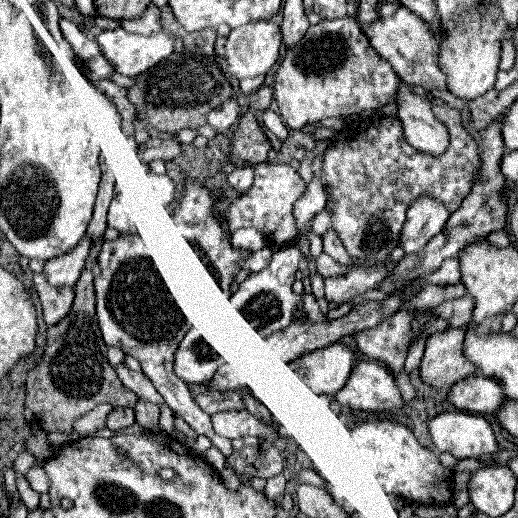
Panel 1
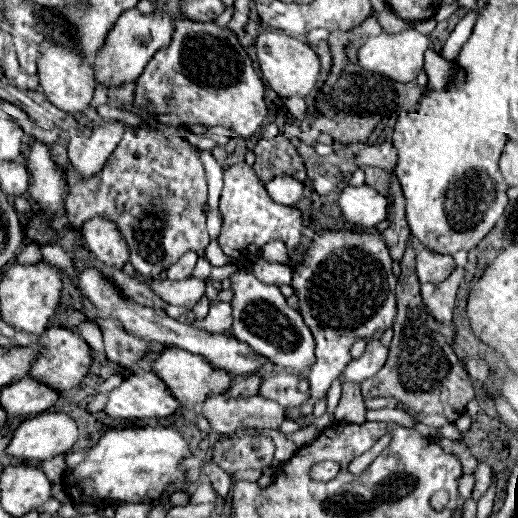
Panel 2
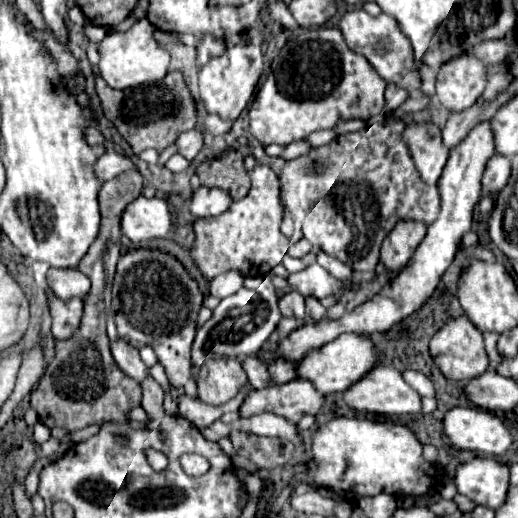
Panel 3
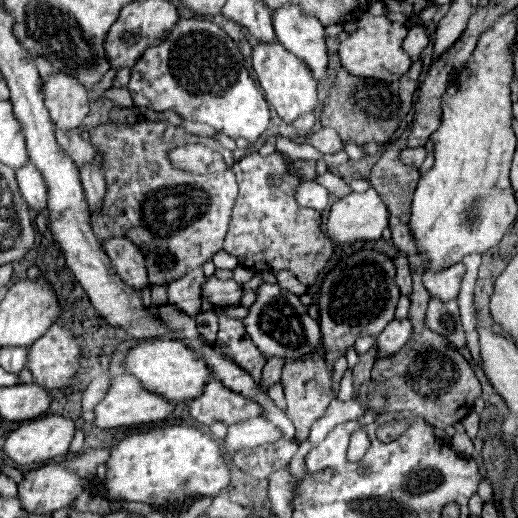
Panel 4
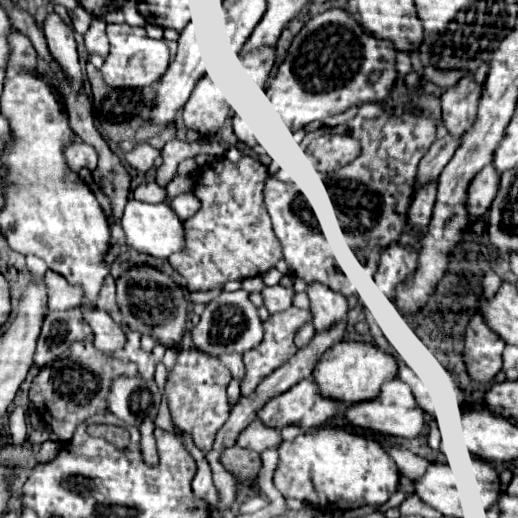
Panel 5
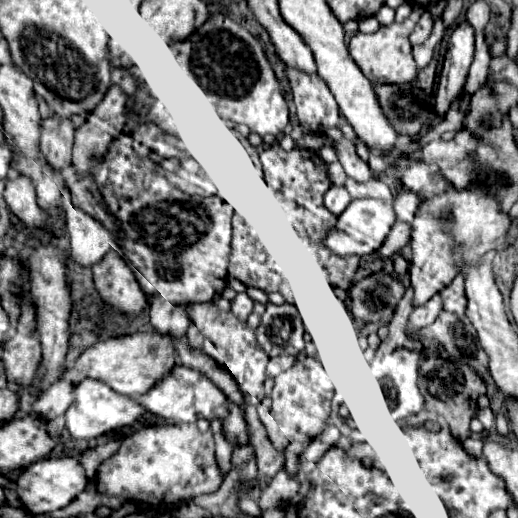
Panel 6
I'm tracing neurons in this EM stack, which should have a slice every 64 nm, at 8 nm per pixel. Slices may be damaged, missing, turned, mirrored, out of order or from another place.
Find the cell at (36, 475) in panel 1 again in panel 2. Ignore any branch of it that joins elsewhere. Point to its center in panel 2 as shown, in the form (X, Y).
(465, 483)

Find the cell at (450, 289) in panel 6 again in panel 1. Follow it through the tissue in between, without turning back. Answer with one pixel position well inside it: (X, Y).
(66, 270)

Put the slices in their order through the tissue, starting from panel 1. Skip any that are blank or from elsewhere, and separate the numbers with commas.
1, 2, 3, 4, 5, 6

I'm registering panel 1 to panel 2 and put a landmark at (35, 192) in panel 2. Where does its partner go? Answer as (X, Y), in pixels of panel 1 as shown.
(489, 182)

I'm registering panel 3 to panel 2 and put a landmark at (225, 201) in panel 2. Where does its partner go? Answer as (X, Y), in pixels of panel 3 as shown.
(278, 210)

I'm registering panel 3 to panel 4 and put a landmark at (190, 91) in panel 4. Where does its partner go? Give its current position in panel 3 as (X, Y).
(322, 99)

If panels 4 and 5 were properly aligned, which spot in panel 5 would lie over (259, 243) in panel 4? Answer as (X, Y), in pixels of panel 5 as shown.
(248, 248)

